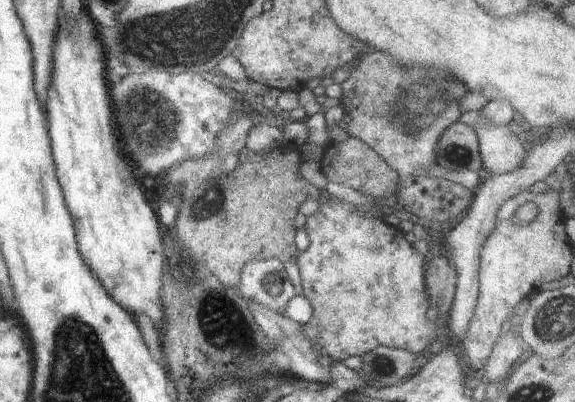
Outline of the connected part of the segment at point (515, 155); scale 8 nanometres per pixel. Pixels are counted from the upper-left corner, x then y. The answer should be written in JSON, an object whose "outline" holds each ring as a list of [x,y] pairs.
{"outline":[[[463,111],[459,120],[472,126],[477,133],[482,175],[502,177],[518,169],[526,161],[524,136],[515,137],[510,134],[508,126],[483,125],[477,111]]]}

